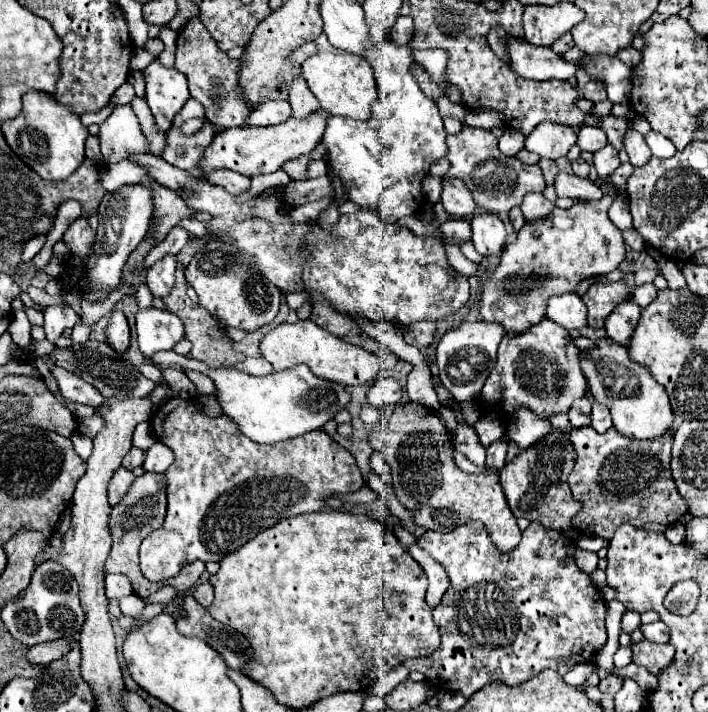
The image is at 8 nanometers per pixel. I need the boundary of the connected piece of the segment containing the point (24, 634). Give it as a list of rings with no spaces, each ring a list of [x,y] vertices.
[[[45,561],[35,569],[29,587],[1,609],[1,619],[13,637],[29,647],[63,637],[73,639],[79,635],[85,621],[79,601],[79,585],[65,567],[55,561]]]

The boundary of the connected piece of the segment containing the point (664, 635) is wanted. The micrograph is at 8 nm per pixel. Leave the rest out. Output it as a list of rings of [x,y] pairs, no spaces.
[[[655,621],[655,623],[649,623],[649,625],[641,625],[641,631],[643,635],[649,639],[649,641],[655,641],[655,643],[669,643],[669,633],[667,633],[667,625],[663,625],[663,621]]]

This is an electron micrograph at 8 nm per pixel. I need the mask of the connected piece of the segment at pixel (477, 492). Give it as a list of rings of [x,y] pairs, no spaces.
[[[413,401],[397,405],[391,417],[371,433],[369,443],[375,451],[383,453],[391,467],[395,495],[415,513],[417,525],[427,531],[447,533],[471,519],[479,519],[501,551],[507,553],[519,543],[521,531],[499,485],[499,469],[487,469],[477,475],[461,471],[455,465],[453,445],[447,439],[447,429],[437,411]]]

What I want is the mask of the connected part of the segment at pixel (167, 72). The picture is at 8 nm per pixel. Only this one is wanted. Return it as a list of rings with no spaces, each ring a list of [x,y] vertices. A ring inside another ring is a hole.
[[[153,61],[143,75],[147,77],[147,105],[155,117],[159,131],[167,131],[173,125],[173,117],[187,103],[189,89],[183,73],[163,67],[159,61]]]

